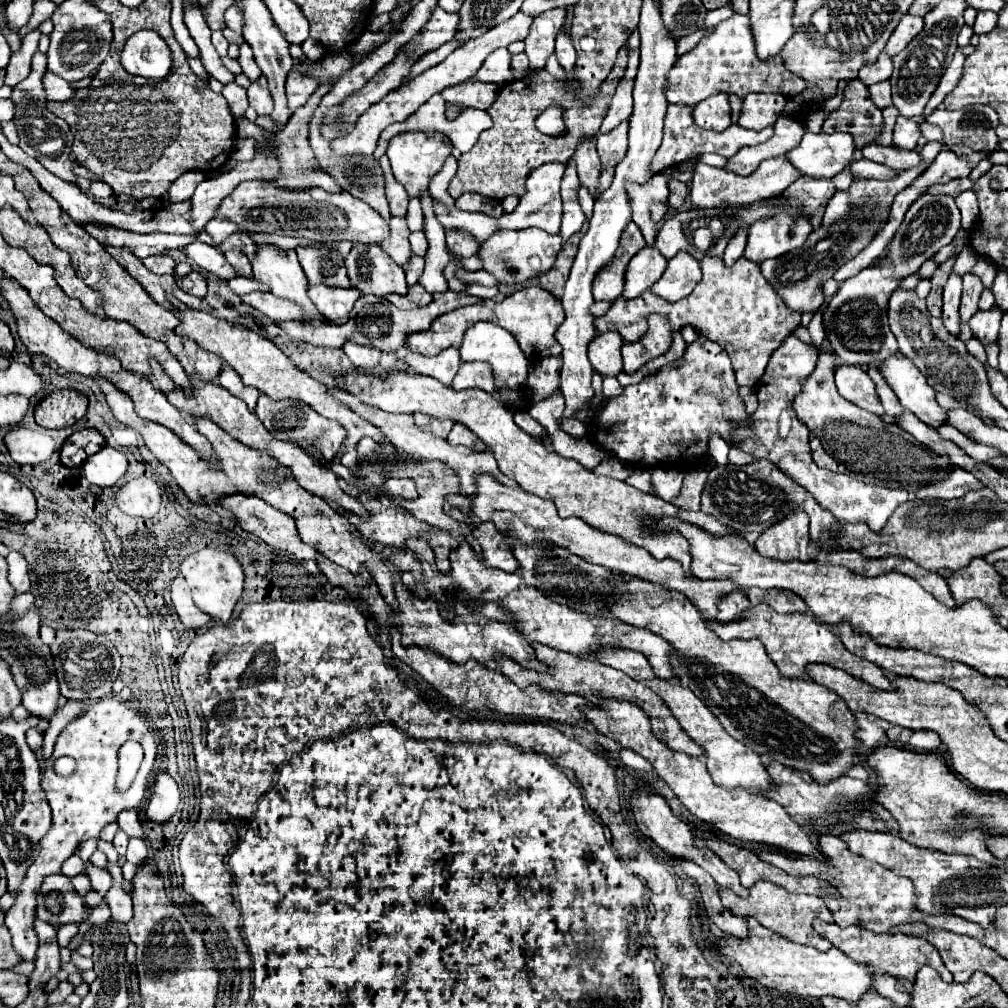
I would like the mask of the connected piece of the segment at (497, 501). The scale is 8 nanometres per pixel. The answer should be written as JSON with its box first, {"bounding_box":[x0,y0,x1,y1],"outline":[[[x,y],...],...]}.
{"bounding_box":[472,474,740,620],"outline":[[[488,474],[478,476],[478,494],[472,496],[472,514],[482,522],[486,522],[486,520],[494,522],[500,532],[514,534],[522,544],[532,546],[532,544],[544,540],[544,542],[550,542],[554,546],[566,548],[566,550],[570,550],[570,554],[576,554],[586,562],[600,564],[612,572],[618,572],[618,574],[624,572],[624,574],[638,576],[638,578],[654,582],[654,584],[664,584],[664,586],[676,588],[702,612],[702,616],[706,616],[710,620],[716,618],[716,614],[718,614],[716,602],[718,602],[720,594],[728,594],[734,588],[740,588],[728,580],[690,578],[684,574],[682,564],[678,560],[672,560],[672,558],[656,560],[646,550],[624,542],[616,534],[608,534],[608,532],[602,532],[598,528],[592,528],[582,518],[574,518],[574,516],[572,518],[560,518],[556,512],[556,506],[550,500],[528,494],[522,488],[508,488],[500,482],[494,482],[494,478]]]}

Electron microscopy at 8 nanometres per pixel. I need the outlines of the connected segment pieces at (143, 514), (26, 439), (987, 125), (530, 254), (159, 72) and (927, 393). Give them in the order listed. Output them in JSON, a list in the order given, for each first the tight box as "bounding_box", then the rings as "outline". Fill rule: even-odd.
[{"bounding_box":[116,476,160,518],"outline":[[[142,476],[128,480],[116,492],[116,504],[122,512],[140,518],[152,518],[160,510],[160,488],[154,480]]]},{"bounding_box":[4,428,54,464],"outline":[[[14,428],[4,434],[4,444],[18,464],[40,464],[54,452],[54,440],[46,432]]]},{"bounding_box":[926,104,1000,160],"outline":[[[974,104],[974,106],[954,110],[954,112],[940,106],[926,120],[930,124],[936,124],[944,132],[944,146],[948,150],[952,150],[956,156],[968,156],[968,158],[982,160],[984,154],[990,154],[990,152],[994,152],[998,148],[998,142],[1000,142],[998,136],[996,136],[998,114],[990,106]]]},{"bounding_box":[478,228,564,284],"outline":[[[526,228],[526,230],[496,230],[492,236],[488,236],[480,250],[478,256],[484,262],[484,270],[496,276],[500,284],[520,284],[526,282],[534,276],[540,276],[548,272],[554,266],[556,254],[560,252],[564,240],[560,236],[552,236],[544,230],[538,228]]]},{"bounding_box":[122,30,172,78],"outline":[[[140,30],[126,40],[122,66],[136,76],[164,78],[172,68],[170,48],[156,30]]]},{"bounding_box":[882,358,948,428],"outline":[[[888,358],[884,360],[882,374],[886,382],[896,392],[900,404],[910,410],[920,422],[930,428],[940,428],[948,422],[948,410],[940,408],[936,402],[936,392],[928,386],[922,372],[908,362],[908,358]]]}]

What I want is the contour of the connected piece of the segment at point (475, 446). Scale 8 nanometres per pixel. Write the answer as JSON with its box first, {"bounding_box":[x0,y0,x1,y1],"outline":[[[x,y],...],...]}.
{"bounding_box":[448,422,484,450],"outline":[[[456,422],[454,424],[454,428],[450,430],[450,434],[448,434],[448,442],[450,444],[462,444],[462,446],[466,446],[466,448],[472,448],[472,450],[484,450],[484,442],[476,436],[476,434],[472,434],[464,424],[460,424],[460,422]]]}

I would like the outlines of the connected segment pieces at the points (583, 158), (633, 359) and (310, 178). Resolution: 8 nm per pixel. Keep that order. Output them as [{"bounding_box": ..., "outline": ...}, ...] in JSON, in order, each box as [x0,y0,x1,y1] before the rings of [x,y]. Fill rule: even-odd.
[{"bounding_box":[574,138,600,196],"outline":[[[584,138],[584,142],[580,142],[580,146],[576,148],[574,160],[578,164],[580,182],[590,190],[590,194],[596,196],[596,182],[600,176],[600,158],[596,152],[596,138]]]},{"bounding_box":[622,314,672,374],"outline":[[[652,314],[648,334],[640,342],[622,346],[624,372],[628,374],[638,372],[646,362],[662,356],[670,348],[670,344],[672,344],[672,328],[668,326],[666,318]]]},{"bounding_box":[272,82,340,192],"outline":[[[330,82],[328,86],[324,84],[322,90],[316,90],[316,92],[310,96],[310,100],[308,100],[300,110],[296,110],[296,114],[292,114],[290,122],[286,124],[286,128],[274,138],[274,150],[276,150],[276,154],[278,154],[280,162],[282,162],[282,178],[272,180],[274,184],[284,186],[284,188],[290,188],[290,190],[292,190],[292,186],[304,186],[304,188],[320,186],[320,188],[324,188],[324,190],[328,190],[328,192],[340,192],[340,188],[336,186],[336,182],[332,182],[332,178],[328,178],[328,174],[324,174],[324,172],[320,170],[320,166],[318,166],[318,162],[316,162],[316,158],[314,158],[314,152],[312,152],[312,148],[310,148],[310,142],[308,142],[308,128],[310,128],[314,110],[318,108],[320,100],[330,92],[332,86],[334,86],[334,82]]]}]

